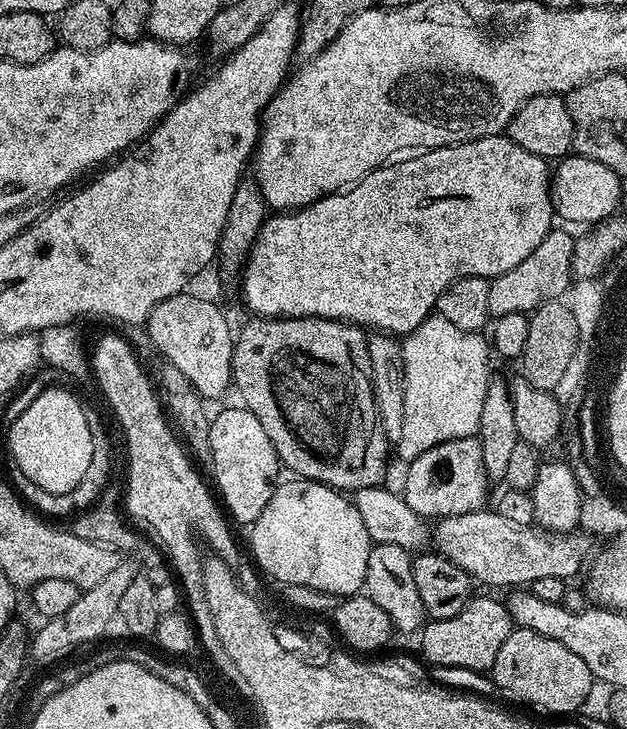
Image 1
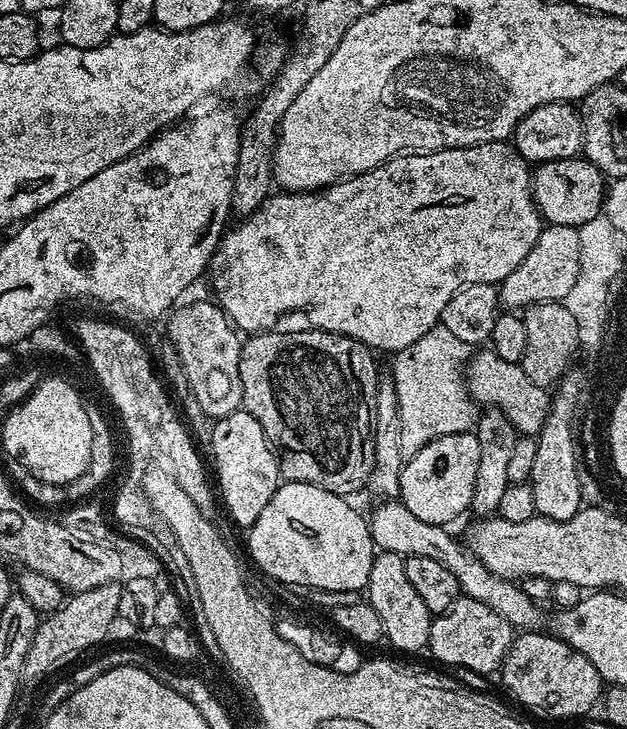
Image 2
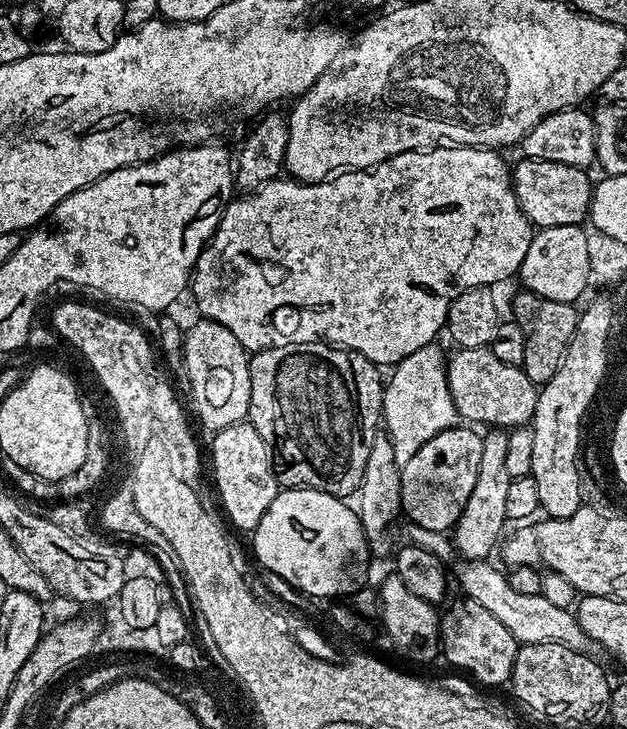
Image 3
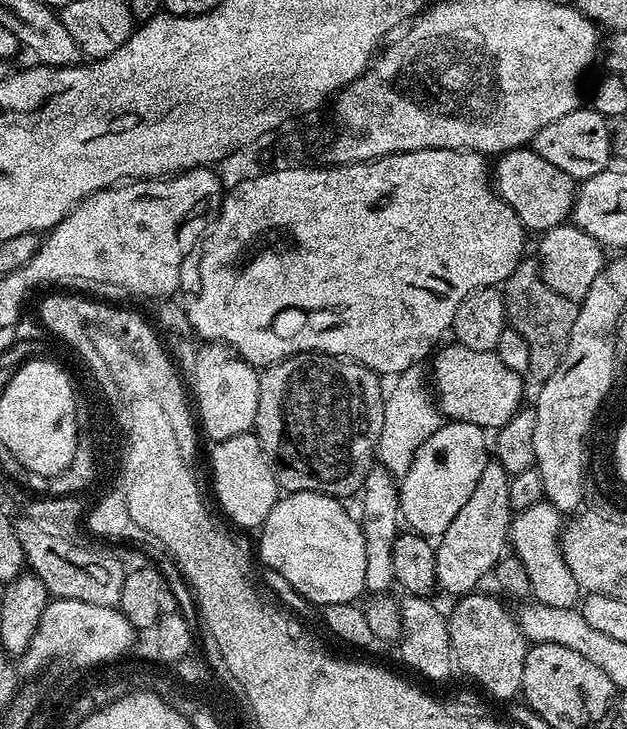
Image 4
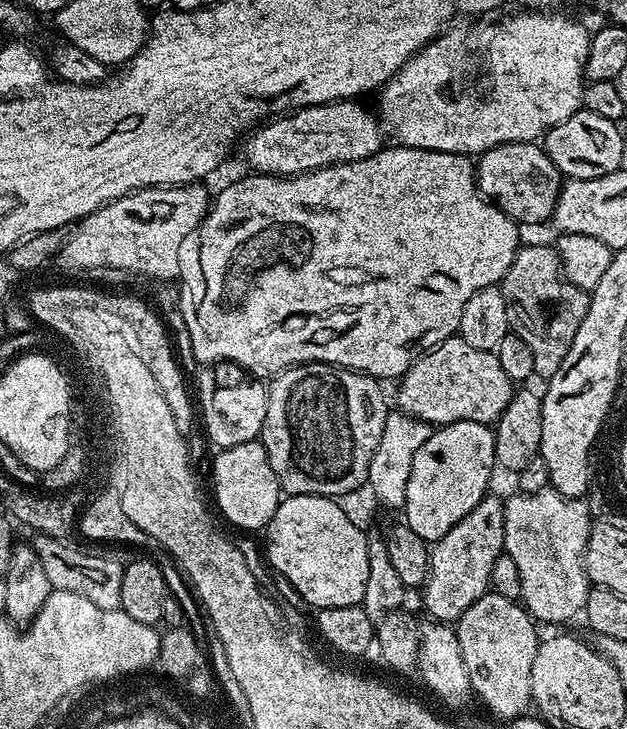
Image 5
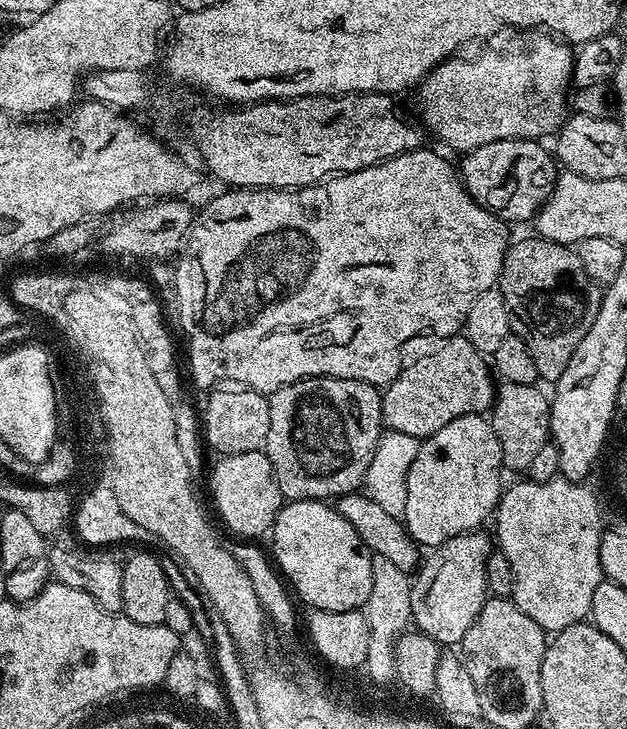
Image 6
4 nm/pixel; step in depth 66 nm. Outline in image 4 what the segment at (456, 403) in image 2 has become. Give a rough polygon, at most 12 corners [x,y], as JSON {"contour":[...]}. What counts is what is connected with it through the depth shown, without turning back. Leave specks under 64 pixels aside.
{"contour":[[419,367],[384,402],[379,467],[402,478],[440,429],[442,413]]}

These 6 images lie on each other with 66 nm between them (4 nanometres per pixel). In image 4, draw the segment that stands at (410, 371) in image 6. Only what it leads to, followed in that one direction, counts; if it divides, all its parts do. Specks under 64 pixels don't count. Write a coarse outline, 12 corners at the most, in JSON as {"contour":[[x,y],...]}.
{"contour":[[449,342],[430,384],[449,421],[498,430],[525,377],[495,352]]}

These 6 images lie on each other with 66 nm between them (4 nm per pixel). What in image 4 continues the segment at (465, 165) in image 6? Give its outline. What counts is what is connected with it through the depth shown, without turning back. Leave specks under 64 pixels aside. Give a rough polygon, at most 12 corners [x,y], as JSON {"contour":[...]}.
{"contour":[[528,146],[494,164],[529,233],[571,217],[578,184]]}

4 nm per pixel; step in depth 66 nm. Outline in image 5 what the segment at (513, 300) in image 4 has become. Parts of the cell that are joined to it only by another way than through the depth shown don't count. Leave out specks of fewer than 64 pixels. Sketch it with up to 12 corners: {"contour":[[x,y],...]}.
{"contour":[[551,243],[520,247],[498,287],[536,376],[554,375],[589,293]]}

